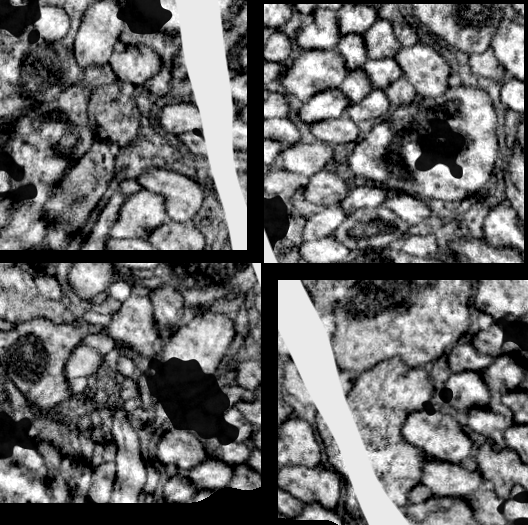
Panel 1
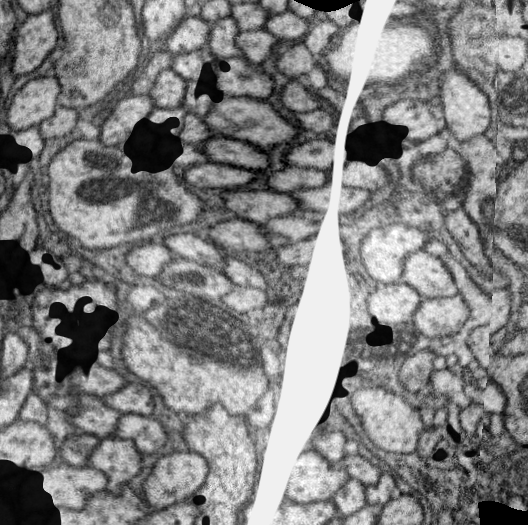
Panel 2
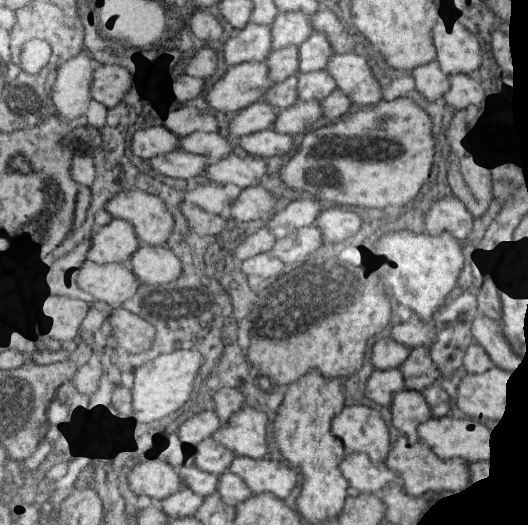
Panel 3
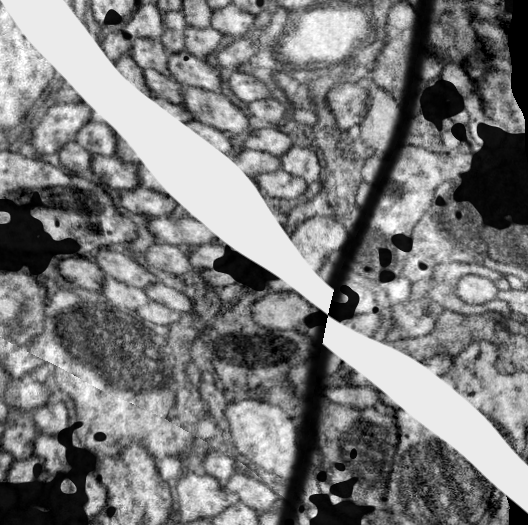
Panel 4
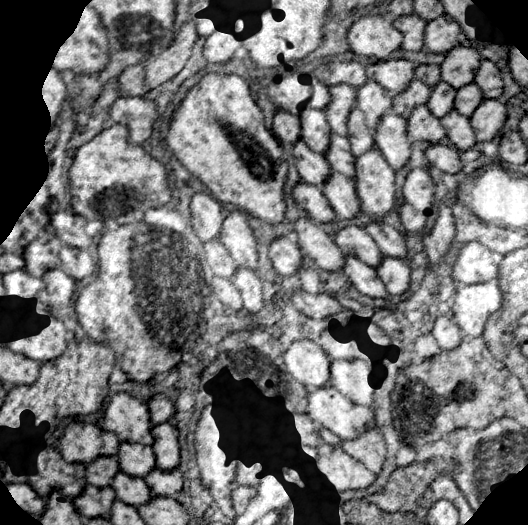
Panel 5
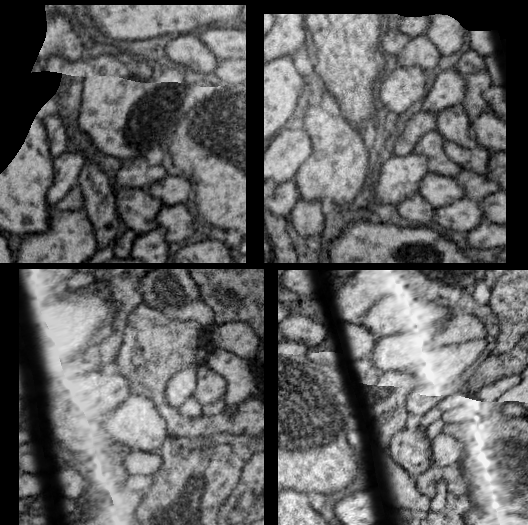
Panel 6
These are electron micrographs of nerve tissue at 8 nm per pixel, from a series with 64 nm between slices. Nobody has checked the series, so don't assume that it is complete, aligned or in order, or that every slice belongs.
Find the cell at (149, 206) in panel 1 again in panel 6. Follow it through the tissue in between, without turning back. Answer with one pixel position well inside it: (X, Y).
(394, 316)

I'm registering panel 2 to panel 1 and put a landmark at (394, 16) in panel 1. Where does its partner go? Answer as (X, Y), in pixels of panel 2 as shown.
(150, 65)

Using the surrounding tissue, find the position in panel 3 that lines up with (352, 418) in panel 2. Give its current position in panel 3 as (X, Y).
(211, 376)

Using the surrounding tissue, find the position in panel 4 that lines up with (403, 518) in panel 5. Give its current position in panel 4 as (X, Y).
(450, 323)

